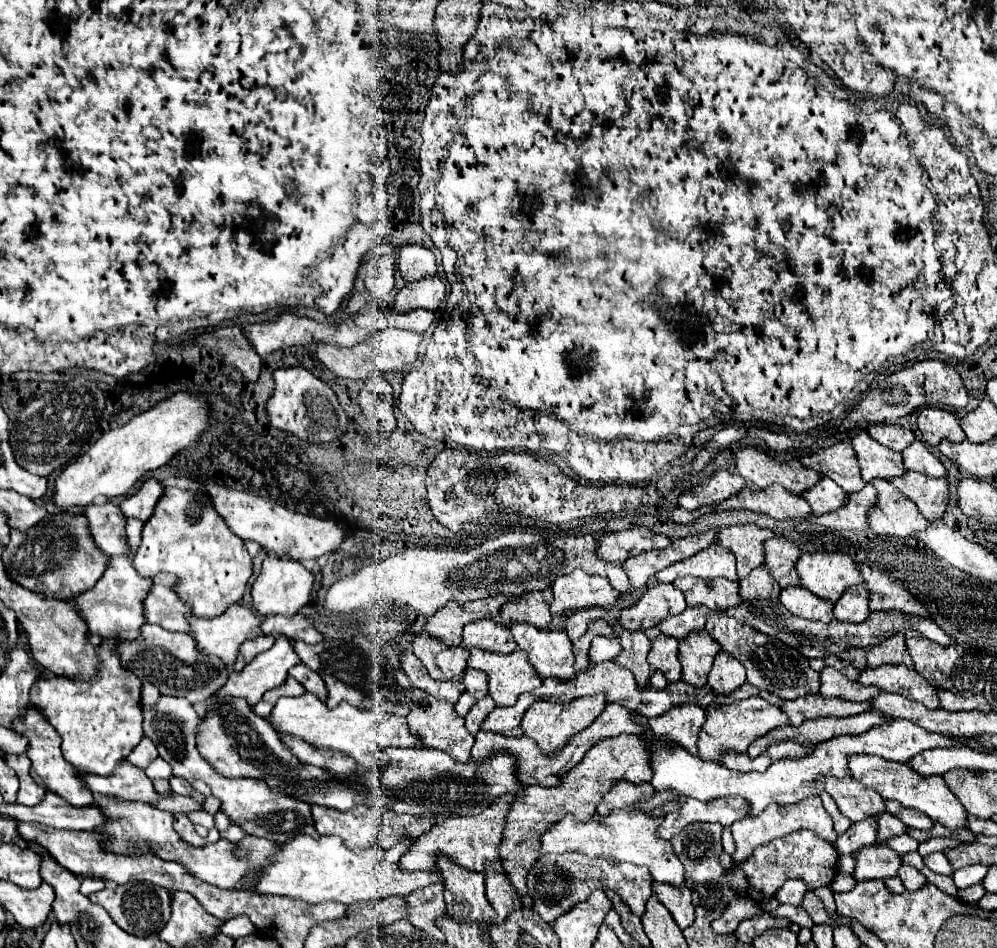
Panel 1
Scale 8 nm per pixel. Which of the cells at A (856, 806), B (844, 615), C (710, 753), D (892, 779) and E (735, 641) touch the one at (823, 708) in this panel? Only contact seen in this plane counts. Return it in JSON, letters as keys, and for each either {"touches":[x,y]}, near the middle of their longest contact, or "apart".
{"A":"apart","B":"apart","C":{"touches":[784,714]},"D":"apart","E":{"touches":[800,695]}}

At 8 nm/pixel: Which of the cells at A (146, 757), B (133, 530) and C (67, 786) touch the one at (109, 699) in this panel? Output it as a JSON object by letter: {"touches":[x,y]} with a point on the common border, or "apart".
{"A":{"touches":[134,747]},"B":{"touches":[112,637]},"C":{"touches":[58,738]}}

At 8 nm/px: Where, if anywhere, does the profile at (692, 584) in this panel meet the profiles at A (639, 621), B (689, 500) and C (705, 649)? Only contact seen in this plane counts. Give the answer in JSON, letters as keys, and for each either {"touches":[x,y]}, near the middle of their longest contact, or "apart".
{"A":{"touches":[681,592]},"B":"apart","C":"apart"}

